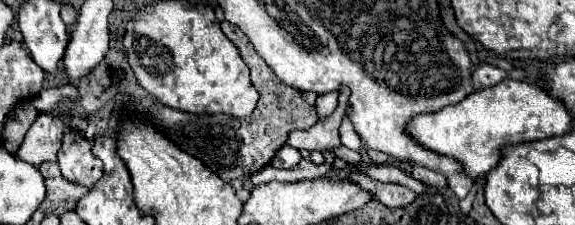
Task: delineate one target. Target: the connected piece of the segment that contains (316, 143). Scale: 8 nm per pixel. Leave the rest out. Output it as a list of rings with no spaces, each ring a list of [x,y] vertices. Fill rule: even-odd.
[[[341,86],[338,91],[338,106],[335,108],[335,112],[323,120],[317,120],[317,124],[313,128],[293,130],[287,140],[289,146],[299,148],[299,150],[309,150],[309,152],[313,152],[313,150],[333,152],[333,148],[341,146],[341,136],[339,136],[337,128],[341,126],[341,120],[345,116],[350,90],[347,86]]]

